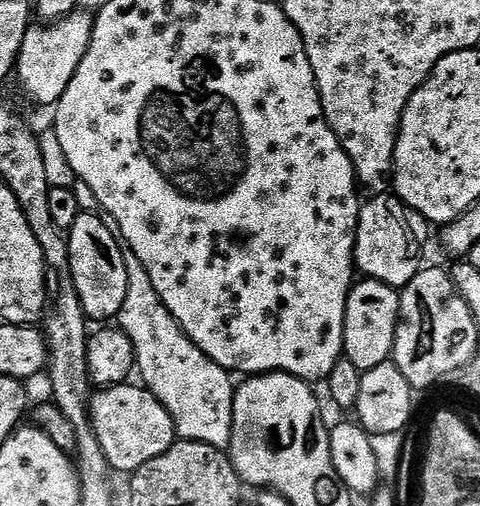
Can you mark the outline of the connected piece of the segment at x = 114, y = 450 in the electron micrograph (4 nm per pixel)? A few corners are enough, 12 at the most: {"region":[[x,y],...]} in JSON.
{"region":[[142,385],[90,395],[110,469],[130,476],[177,441]]}

